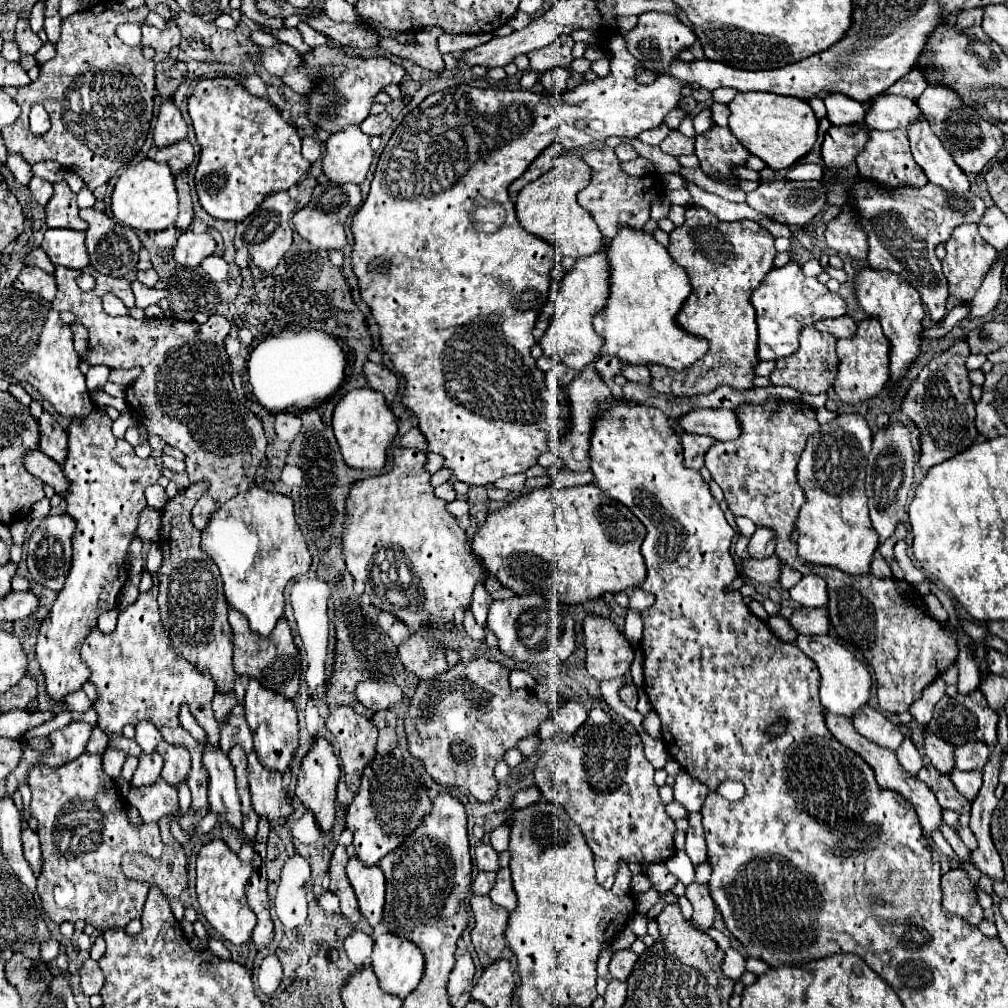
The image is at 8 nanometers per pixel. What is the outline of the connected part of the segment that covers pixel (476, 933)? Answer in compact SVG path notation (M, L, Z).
M473 896L471 910L475 916L475 926L471 930L471 942L483 966L489 966L495 960L511 960L513 952L505 940L505 928L509 912L501 906L495 906L489 896Z

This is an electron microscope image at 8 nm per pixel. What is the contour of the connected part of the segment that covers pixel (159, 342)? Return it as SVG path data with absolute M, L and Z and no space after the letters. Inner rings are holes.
M59 266L55 270L57 296L53 300L55 310L69 310L77 316L77 322L89 330L87 362L105 364L109 368L135 368L141 366L143 374L127 388L127 402L133 416L141 418L141 424L149 434L161 436L163 442L185 454L187 474L191 482L209 480L217 486L213 492L205 492L193 508L191 522L203 530L211 514L239 492L249 490L255 480L255 472L265 458L267 438L261 420L249 412L237 398L231 364L225 352L225 338L231 332L231 324L225 316L211 316L205 324L185 322L177 318L135 320L131 316L113 318L101 312L101 296L111 292L123 300L127 308L133 308L131 282L125 278L113 278L99 274L87 266L85 270L73 270ZM81 272L89 272L97 284L91 292L79 290L75 278Z

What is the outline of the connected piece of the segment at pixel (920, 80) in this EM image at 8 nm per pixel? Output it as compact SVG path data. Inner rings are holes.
M915 64L913 70L899 82L895 82L889 90L885 90L885 94L913 94L913 100L917 100L925 88L927 88L925 70L921 64Z

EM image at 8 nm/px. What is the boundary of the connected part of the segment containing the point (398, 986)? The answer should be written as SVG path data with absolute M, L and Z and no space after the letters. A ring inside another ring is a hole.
M391 932L375 938L373 972L385 992L405 998L421 982L423 970L425 958L411 940Z

